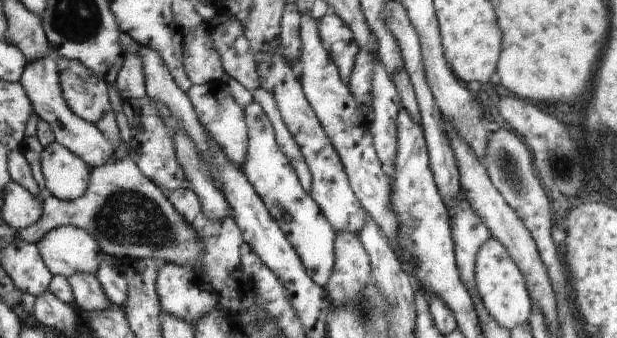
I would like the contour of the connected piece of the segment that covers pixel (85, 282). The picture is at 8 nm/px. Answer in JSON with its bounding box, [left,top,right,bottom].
[67,272,112,313]

